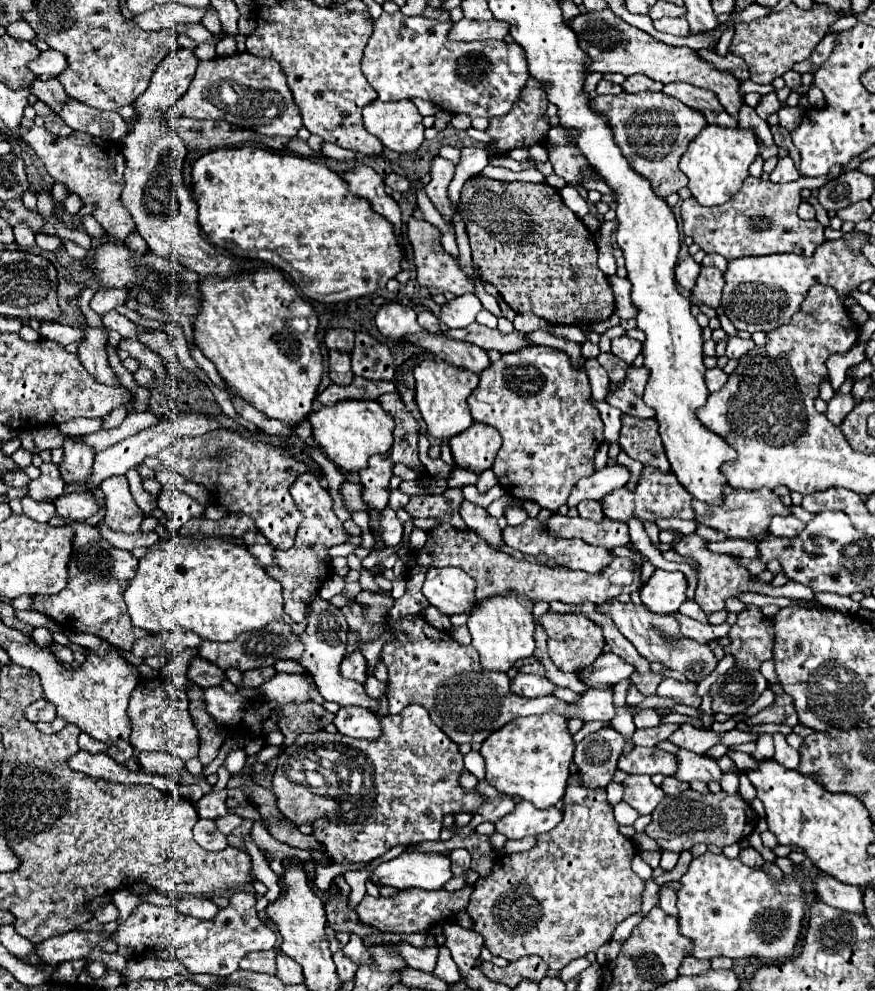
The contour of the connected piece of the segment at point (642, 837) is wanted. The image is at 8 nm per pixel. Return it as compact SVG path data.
M645 832L635 834L633 840L641 851L656 851L659 848L656 841L647 836Z

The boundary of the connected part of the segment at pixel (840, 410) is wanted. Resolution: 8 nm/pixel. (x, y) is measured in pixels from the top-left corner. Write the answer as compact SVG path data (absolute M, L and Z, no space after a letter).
M844 394L844 396L834 396L830 402L828 402L828 408L824 412L824 416L834 422L834 426L840 426L844 416L856 406L854 398L850 394Z

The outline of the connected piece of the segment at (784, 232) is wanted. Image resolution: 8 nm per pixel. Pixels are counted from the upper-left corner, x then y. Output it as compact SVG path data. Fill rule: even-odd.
M748 176L742 190L732 196L726 204L704 208L696 198L682 202L682 224L684 234L694 238L694 242L706 254L722 254L726 260L744 258L744 256L766 256L776 252L794 252L794 254L812 254L816 246L824 242L824 226L816 220L798 218L796 210L802 202L800 190L821 188L826 178L798 178L788 184L774 184L770 180Z

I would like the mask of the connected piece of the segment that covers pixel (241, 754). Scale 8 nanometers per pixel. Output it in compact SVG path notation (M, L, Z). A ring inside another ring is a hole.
M238 748L238 750L230 750L228 754L226 754L226 760L224 760L224 766L226 766L226 770L234 776L234 774L240 774L245 762L247 760L247 754L242 750L242 748Z

